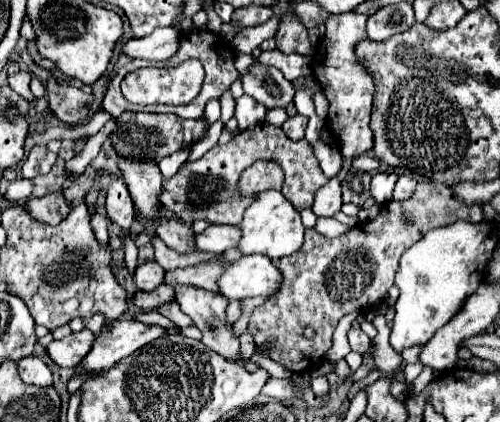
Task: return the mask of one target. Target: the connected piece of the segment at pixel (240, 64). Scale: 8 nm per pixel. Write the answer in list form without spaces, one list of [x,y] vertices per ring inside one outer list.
[[[242,53],[236,54],[234,65],[237,71],[240,73],[240,76],[246,73],[248,67],[253,63],[253,61],[254,58],[252,57],[251,54],[242,54]]]

